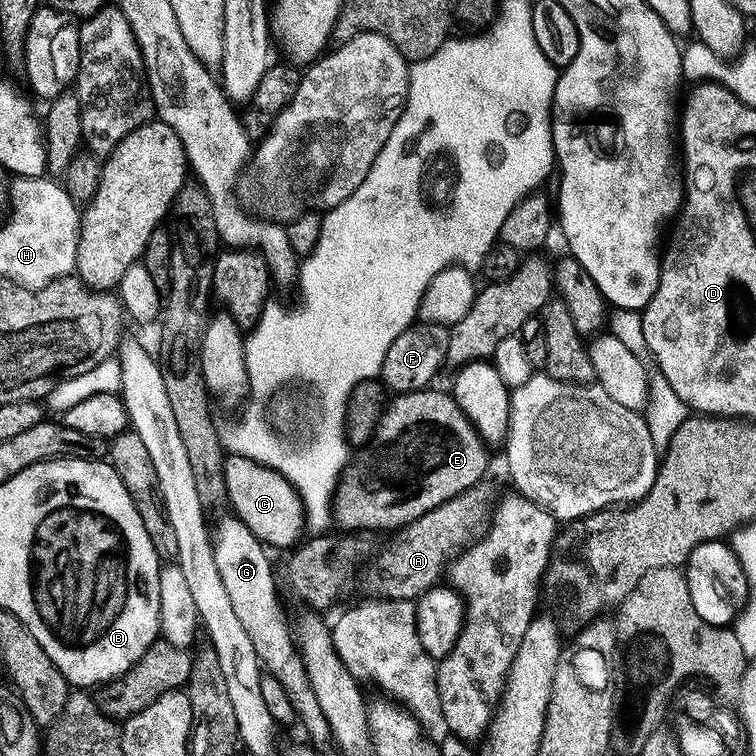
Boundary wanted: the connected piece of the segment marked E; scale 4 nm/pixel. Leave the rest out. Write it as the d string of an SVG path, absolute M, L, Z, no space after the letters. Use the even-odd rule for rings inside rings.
M429 386L420 388L417 392L393 395L363 452L360 468L364 471L364 476L352 472L353 469L345 469L332 497L331 523L337 524L340 527L337 529L344 534L373 534L372 532L388 532L391 528L404 530L409 524L423 521L428 511L485 479L484 471L488 468L490 448L484 443L470 418L462 414L456 399L447 391L439 392L436 386Z

